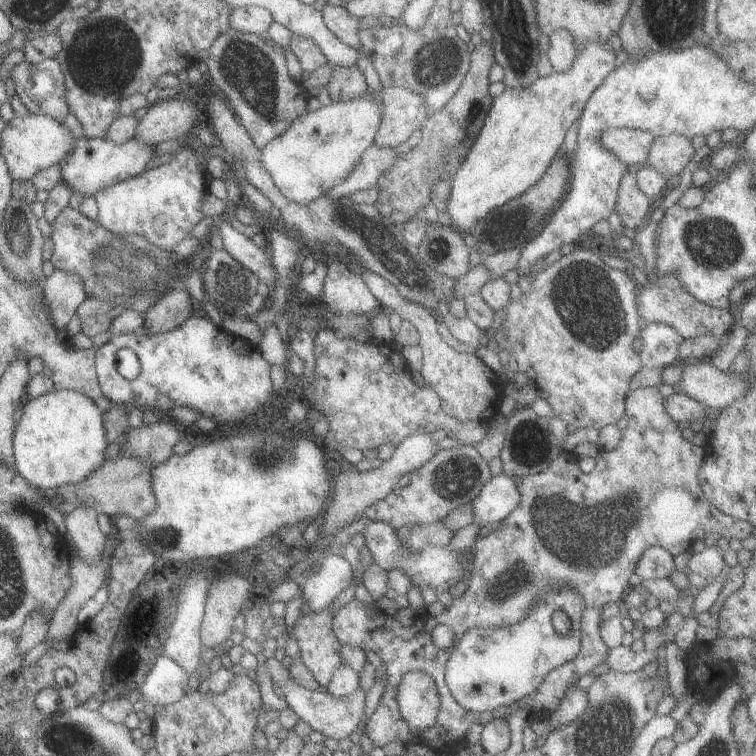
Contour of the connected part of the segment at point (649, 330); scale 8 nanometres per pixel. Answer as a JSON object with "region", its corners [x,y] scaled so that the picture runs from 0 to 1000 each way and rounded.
{"region":[[[852,427],[847,438],[848,463],[844,467],[852,487],[876,487],[898,479],[899,455],[905,447],[884,429]]]}

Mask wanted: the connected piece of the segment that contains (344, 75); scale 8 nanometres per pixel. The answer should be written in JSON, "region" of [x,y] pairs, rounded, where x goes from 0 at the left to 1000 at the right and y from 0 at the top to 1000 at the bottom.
{"region":[[[440,87],[431,114],[439,135],[468,132],[487,123],[481,99],[468,87]]]}

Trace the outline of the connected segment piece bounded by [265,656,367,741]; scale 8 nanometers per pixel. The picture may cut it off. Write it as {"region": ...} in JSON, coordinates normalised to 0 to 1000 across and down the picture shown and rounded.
{"region":[[[365,868],[354,870],[351,877],[352,886],[357,890],[360,901],[368,910],[372,910],[373,923],[380,929],[380,934],[386,937],[392,947],[402,952],[413,966],[429,971],[431,976],[443,976],[448,980],[460,976],[466,968],[480,962],[481,922],[485,915],[481,915],[479,910],[474,909],[474,913],[466,915],[463,921],[447,923],[434,915],[405,911],[399,906],[396,906],[390,898],[384,896],[381,885],[376,884]]]}

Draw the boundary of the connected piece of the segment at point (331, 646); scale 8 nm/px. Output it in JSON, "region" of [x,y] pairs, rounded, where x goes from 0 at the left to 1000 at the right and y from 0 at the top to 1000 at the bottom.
{"region":[[[434,799],[431,804],[421,810],[409,810],[398,812],[392,820],[388,832],[388,845],[392,847],[397,857],[397,870],[406,881],[407,886],[413,889],[415,898],[422,907],[433,907],[438,901],[439,892],[444,889],[454,880],[452,870],[450,870],[450,852],[448,847],[440,836],[440,799]]]}

